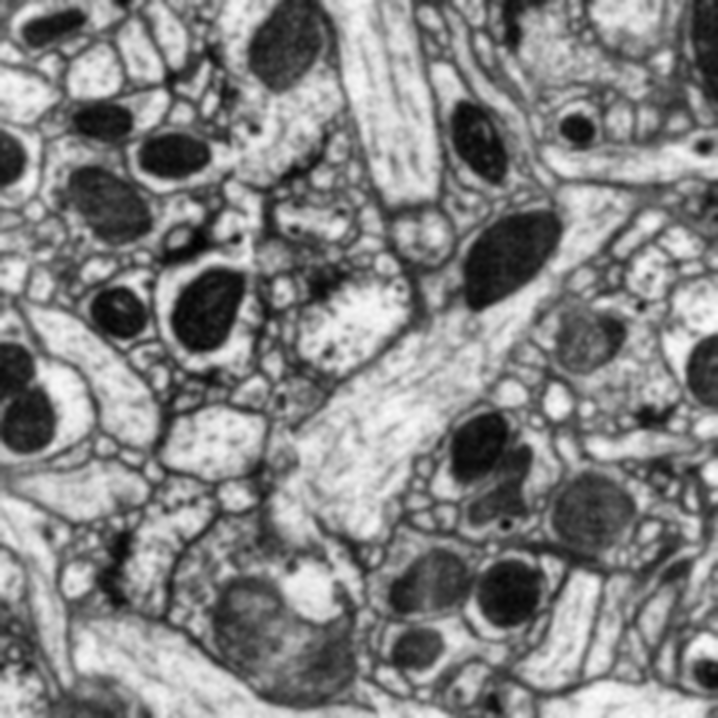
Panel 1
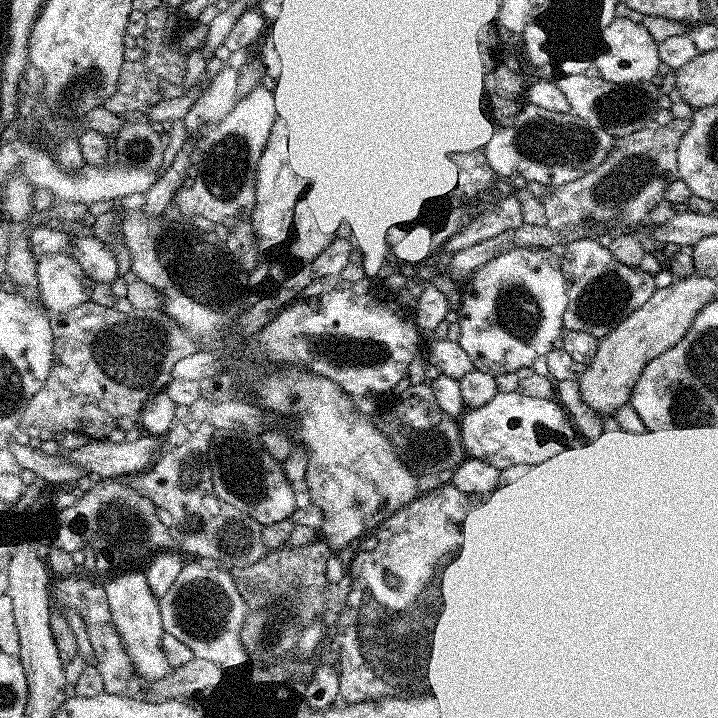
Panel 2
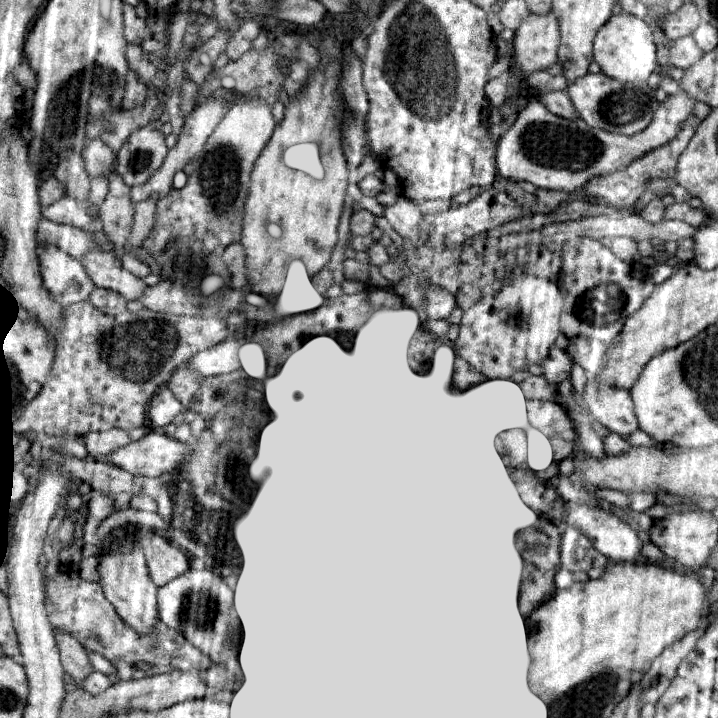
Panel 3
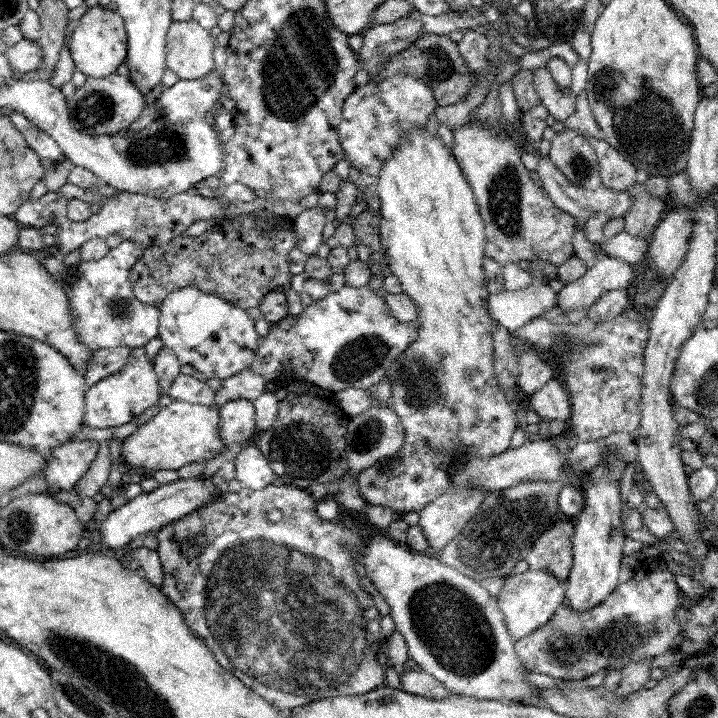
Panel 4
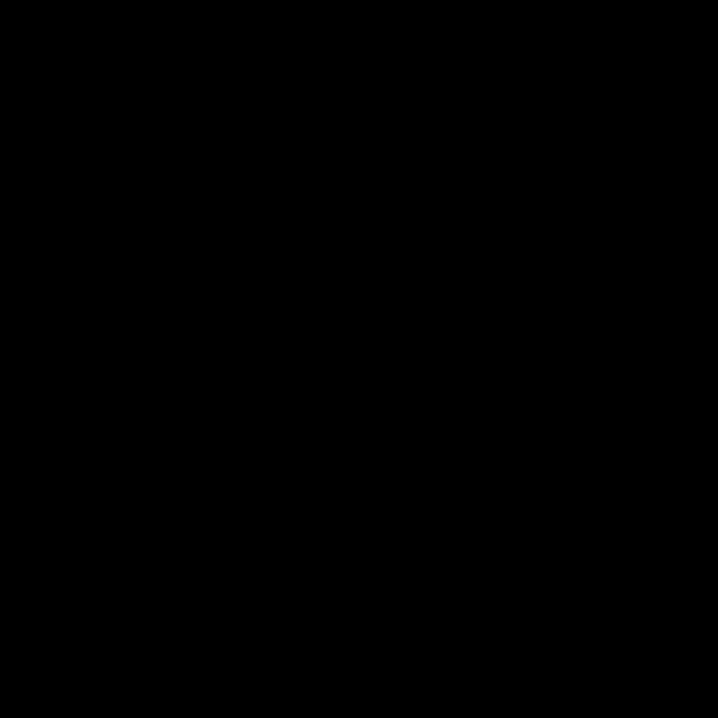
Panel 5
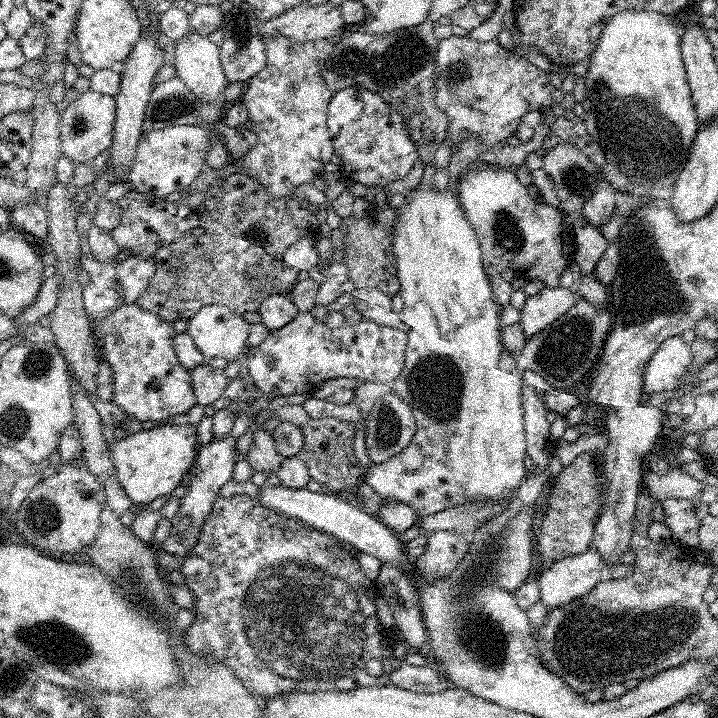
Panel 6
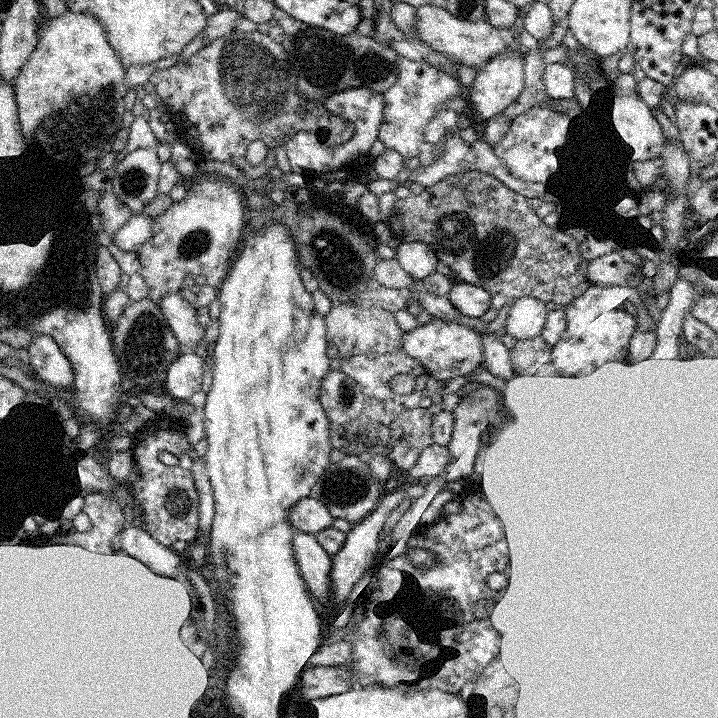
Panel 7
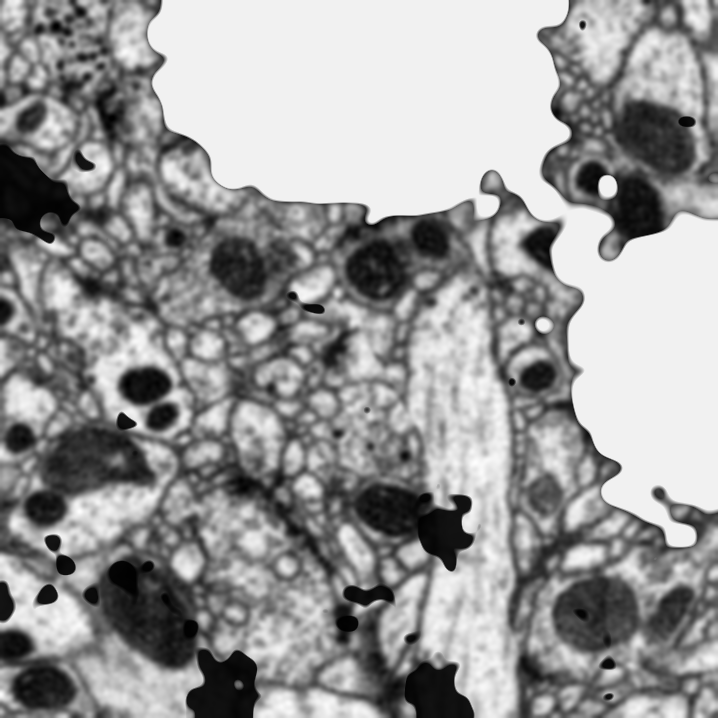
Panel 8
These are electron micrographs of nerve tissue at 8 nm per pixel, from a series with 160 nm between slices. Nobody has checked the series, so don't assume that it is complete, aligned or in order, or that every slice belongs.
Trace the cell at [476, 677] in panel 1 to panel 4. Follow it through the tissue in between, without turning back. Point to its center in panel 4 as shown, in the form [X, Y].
[529, 600]

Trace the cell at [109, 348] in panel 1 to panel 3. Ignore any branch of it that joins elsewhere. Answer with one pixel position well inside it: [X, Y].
[676, 311]

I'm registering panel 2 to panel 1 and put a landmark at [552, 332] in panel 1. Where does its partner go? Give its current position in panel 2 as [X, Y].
[160, 347]

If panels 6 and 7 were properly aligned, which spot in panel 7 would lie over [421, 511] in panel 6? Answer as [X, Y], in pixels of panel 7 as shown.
[318, 496]

